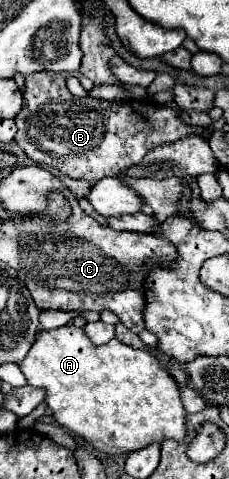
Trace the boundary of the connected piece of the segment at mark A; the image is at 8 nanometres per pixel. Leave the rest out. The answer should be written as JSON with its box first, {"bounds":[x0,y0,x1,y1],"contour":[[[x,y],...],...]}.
{"bounds":[18,325,186,455],"contour":[[[64,325],[60,329],[40,331],[18,367],[24,373],[28,385],[46,389],[46,405],[52,409],[54,421],[80,437],[84,443],[92,445],[96,451],[106,455],[132,453],[154,441],[182,441],[186,437],[186,413],[182,411],[178,385],[148,351],[132,349],[118,339],[112,339],[106,345],[94,345],[80,327]]]}

